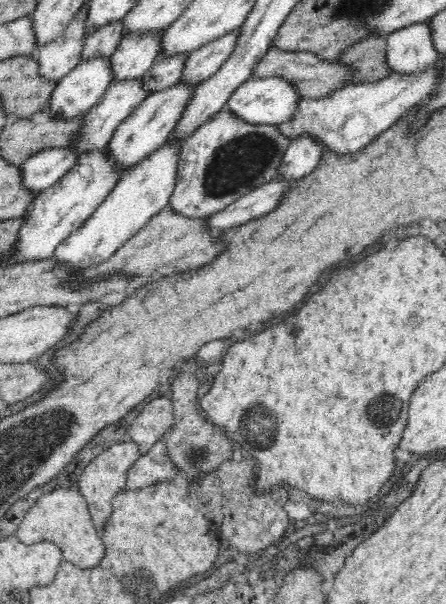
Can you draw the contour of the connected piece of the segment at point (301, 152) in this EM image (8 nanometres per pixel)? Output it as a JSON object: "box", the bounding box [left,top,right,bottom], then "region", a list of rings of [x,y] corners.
{"box":[277,135,324,182],"region":[[[304,135],[291,140],[277,169],[277,177],[287,182],[298,181],[315,170],[324,153],[321,143]]]}

